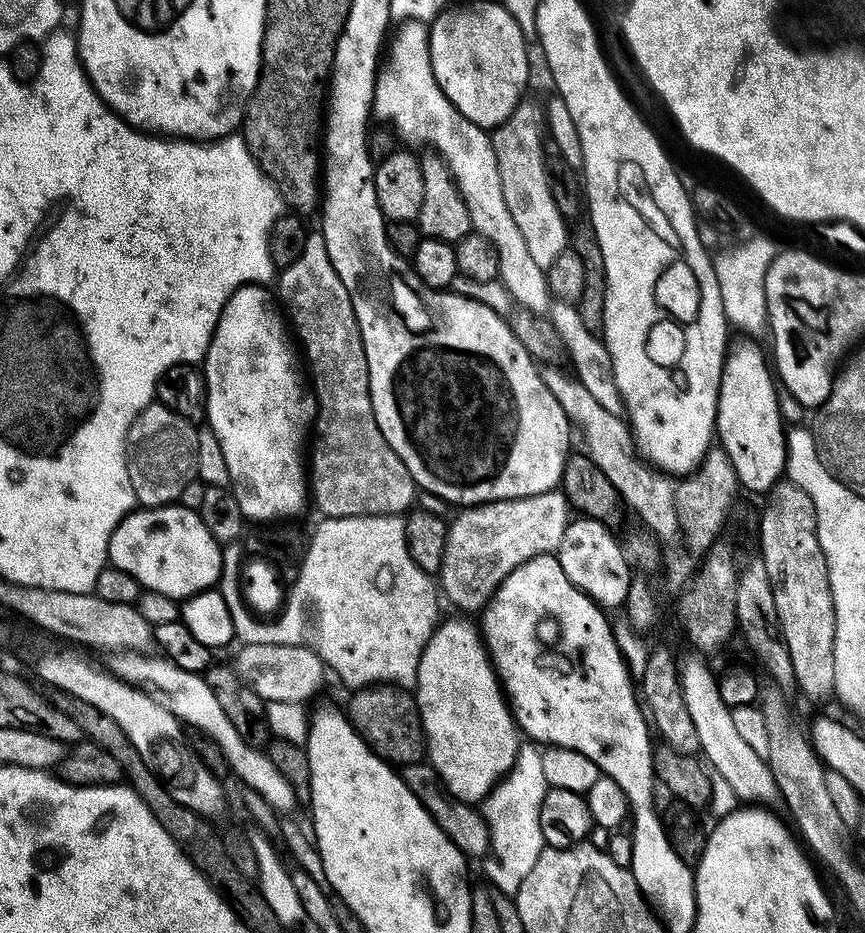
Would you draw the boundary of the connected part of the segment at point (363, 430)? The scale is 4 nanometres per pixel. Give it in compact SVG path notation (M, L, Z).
M315 231L305 235L296 261L279 273L280 296L278 292L279 303L298 344L300 339L299 347L310 373L310 387L316 397L316 422L310 440L310 500L313 505L316 503L317 510L321 512L319 515L324 518L399 516L413 507L412 499L418 495L418 489L402 458L390 450L390 442L386 442L386 438L382 438L382 430L378 430L358 318L346 286L342 286L342 278L338 278L338 270L334 270L334 262L330 262L330 254L326 254L324 233Z

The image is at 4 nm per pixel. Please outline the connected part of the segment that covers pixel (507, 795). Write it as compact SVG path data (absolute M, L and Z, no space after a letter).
M521 743L516 760L505 776L492 787L492 793L484 797L482 811L490 834L490 855L483 861L484 872L497 893L515 897L517 890L530 874L538 854L546 847L542 838L542 826L538 823L538 810L542 798L548 793L546 778L542 775L542 751L535 743Z

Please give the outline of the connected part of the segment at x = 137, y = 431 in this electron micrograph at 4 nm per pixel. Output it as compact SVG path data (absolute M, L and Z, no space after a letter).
M147 404L134 418L128 431L126 451L130 486L134 486L137 505L145 508L162 508L175 504L183 488L197 479L198 434L193 421L182 418L165 404Z

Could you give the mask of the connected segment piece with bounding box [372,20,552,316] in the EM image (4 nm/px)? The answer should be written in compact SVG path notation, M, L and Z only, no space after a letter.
M405 20L391 37L386 55L376 74L372 91L372 111L377 121L391 127L401 141L425 144L425 149L437 152L446 162L456 189L470 210L473 231L484 236L498 251L499 280L513 301L532 313L547 315L552 305L545 269L538 267L510 210L502 198L502 182L498 178L496 152L489 133L470 122L442 94L430 66L428 45L429 25L420 20Z

